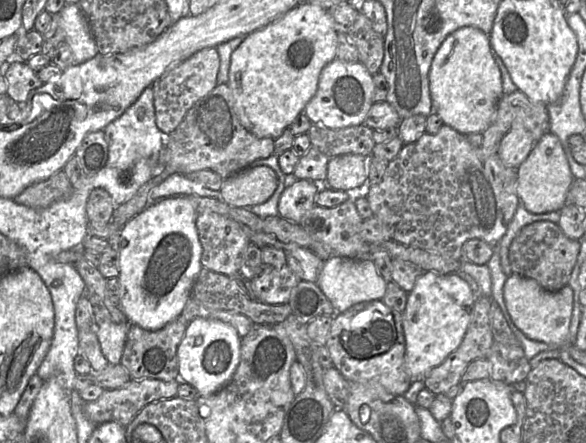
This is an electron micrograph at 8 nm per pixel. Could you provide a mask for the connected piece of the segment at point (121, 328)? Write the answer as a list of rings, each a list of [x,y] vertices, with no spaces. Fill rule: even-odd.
[[[94,317],[94,331],[98,337],[101,350],[109,364],[120,362],[129,328],[126,323],[97,322]]]

